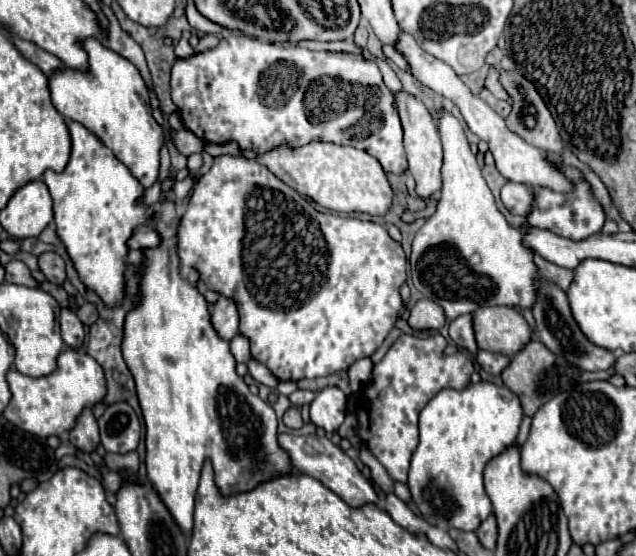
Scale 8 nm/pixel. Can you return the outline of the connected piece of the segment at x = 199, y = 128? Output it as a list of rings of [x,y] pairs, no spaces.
[[[230,34],[212,50],[176,60],[170,84],[172,100],[178,106],[184,126],[204,142],[224,144],[236,140],[240,148],[264,154],[280,144],[296,148],[320,140],[348,144],[368,152],[380,162],[386,174],[404,174],[408,170],[394,96],[382,82],[378,66],[362,56],[348,52],[314,52],[300,46],[284,48],[248,36]]]

